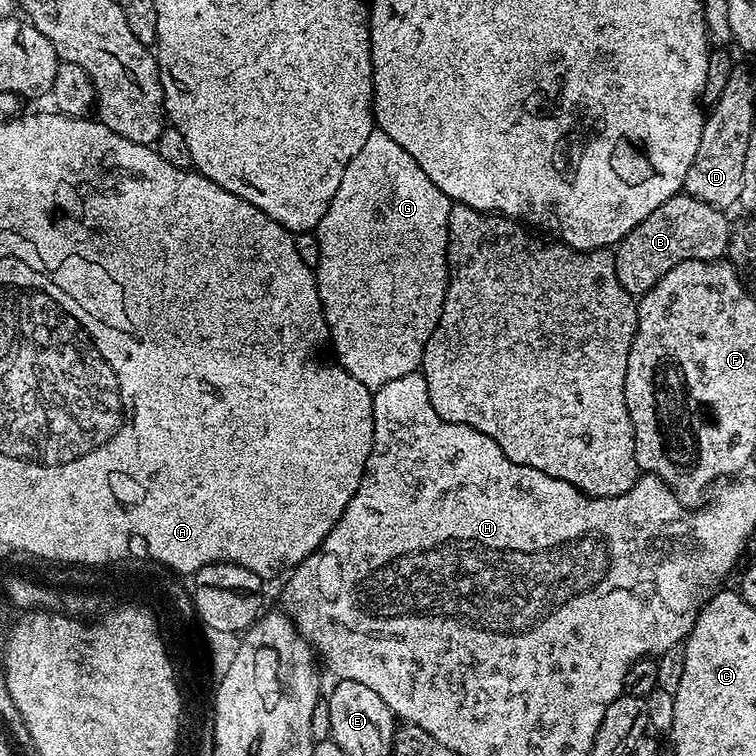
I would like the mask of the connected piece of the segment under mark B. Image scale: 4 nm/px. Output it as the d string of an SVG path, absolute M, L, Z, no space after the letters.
M677 194L666 202L662 202L662 206L658 206L658 210L646 214L646 218L642 218L642 222L638 222L638 226L634 226L634 230L630 230L630 234L626 234L619 244L615 245L614 255L618 282L622 282L624 289L634 298L639 298L646 295L656 285L662 278L662 274L670 274L670 270L674 270L674 266L678 266L682 262L720 260L727 253L730 231L730 223L728 224L728 220L724 216L727 215L721 209L687 194Z

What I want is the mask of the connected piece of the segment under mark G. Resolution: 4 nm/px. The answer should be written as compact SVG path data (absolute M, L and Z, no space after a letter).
M374 130L370 138L366 138L366 146L362 146L362 150L358 150L358 154L350 158L346 174L342 174L342 182L338 182L338 194L334 194L322 222L314 229L320 251L314 271L328 327L331 351L336 363L350 374L354 374L354 378L358 378L358 382L362 382L368 388L375 390L386 386L386 382L394 382L394 378L402 378L402 374L417 371L424 363L426 342L430 342L430 334L434 334L438 326L444 295L448 289L448 223L452 206L453 201L449 200L446 194L442 194L442 190L438 190L438 186L430 182L430 178L426 178L422 166L418 166L418 162L414 162L414 158L410 158L410 154L406 154L406 150L402 150L402 146L398 146L398 142L390 138L390 134Z

